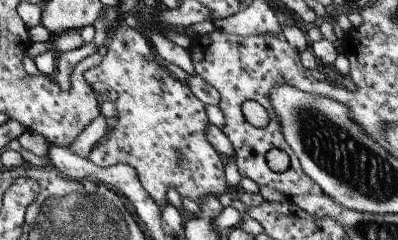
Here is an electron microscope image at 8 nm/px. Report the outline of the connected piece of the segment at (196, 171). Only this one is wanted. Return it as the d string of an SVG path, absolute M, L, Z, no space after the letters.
M121 22L114 24L105 45L106 53L101 57L100 63L88 69L83 77L89 85L95 82L105 83L118 97L111 104L114 107L114 116L110 127L96 146L90 149L87 160L100 168L108 168L118 163L132 167L136 171L140 186L148 197L156 202L159 211L167 203L168 187L174 189L180 197L196 203L202 203L208 195L218 197L226 193L224 159L206 141L206 127L210 123L204 104L192 94L186 83L180 83L167 71L141 30L122 25Z

